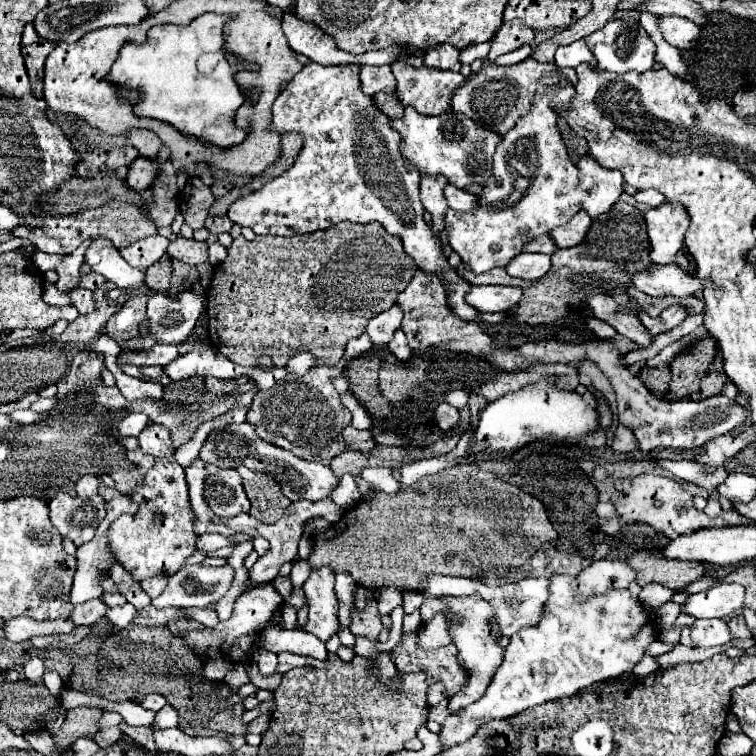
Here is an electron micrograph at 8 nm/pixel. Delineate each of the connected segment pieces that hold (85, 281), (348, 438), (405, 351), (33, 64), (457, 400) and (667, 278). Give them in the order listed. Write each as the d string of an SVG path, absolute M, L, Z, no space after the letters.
M89 272L89 274L81 274L79 286L81 286L81 288L87 288L87 290L97 290L103 282L105 282L103 276L99 276L97 272Z
M351 424L343 430L343 440L345 440L347 446L353 448L353 450L367 452L367 450L373 450L373 448L375 448L375 440L373 440L371 432L369 432L369 430L357 430L357 428L353 428Z
M397 332L397 334L393 336L393 342L391 342L387 348L389 348L389 352L391 352L397 360L401 360L401 362L409 362L411 356L413 356L413 352L411 352L411 348L409 348L407 338L403 336L403 332Z
M33 24L25 26L23 40L21 40L21 52L25 58L25 66L27 66L27 74L29 74L35 98L43 98L43 64L53 48L55 48L53 44L37 36Z
M453 390L445 395L445 401L459 410L468 405L469 397L464 390Z
M653 264L651 268L645 268L643 272L635 274L633 284L649 294L649 296L691 296L695 290L703 290L703 280L695 278L691 272L681 270L675 264L659 266Z

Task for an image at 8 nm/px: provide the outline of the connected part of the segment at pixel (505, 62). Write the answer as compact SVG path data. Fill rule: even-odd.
M523 44L523 48L517 48L517 50L509 52L509 54L499 56L495 62L501 64L501 66L511 66L511 64L517 64L517 62L525 60L529 54L531 54L531 46L529 44Z

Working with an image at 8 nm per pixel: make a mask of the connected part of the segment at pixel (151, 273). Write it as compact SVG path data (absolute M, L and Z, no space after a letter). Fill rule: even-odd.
M161 256L145 272L145 284L155 292L165 292L171 282L171 256Z

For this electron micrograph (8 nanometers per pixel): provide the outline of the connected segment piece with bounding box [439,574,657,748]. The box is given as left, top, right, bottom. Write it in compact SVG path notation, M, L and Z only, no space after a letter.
M551 576L551 600L547 616L535 626L511 636L503 664L493 676L483 698L451 714L439 730L441 748L453 748L469 740L477 728L495 718L509 718L527 708L577 694L595 682L631 672L643 658L645 648L657 632L655 618L641 606L629 590L615 590L603 596L577 600L577 580L573 576Z

